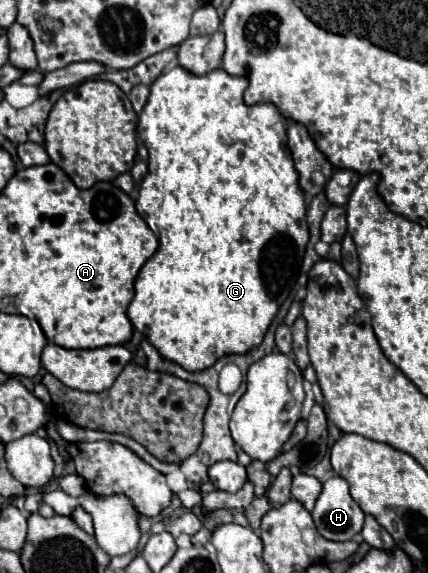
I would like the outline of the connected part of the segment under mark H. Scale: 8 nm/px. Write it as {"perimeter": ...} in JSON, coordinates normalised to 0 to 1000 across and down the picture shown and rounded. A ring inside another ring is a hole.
{"perimeter":[[[776,831],[752,845],[729,904],[748,935],[780,946],[822,942],[850,914],[850,894],[822,873],[813,841],[794,831]]]}

